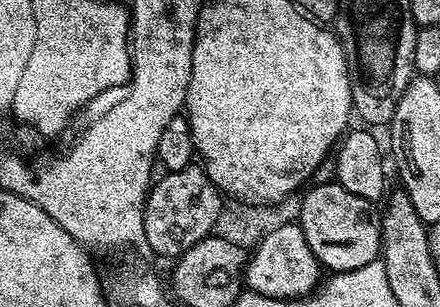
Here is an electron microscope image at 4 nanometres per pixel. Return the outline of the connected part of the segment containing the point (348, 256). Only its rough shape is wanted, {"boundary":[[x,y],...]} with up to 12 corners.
{"boundary":[[315,183],[296,222],[319,265],[379,259],[377,203]]}

